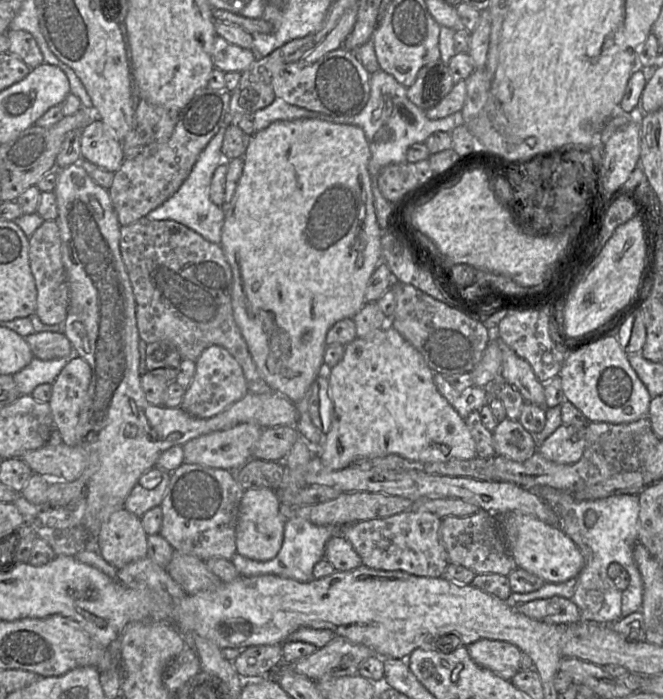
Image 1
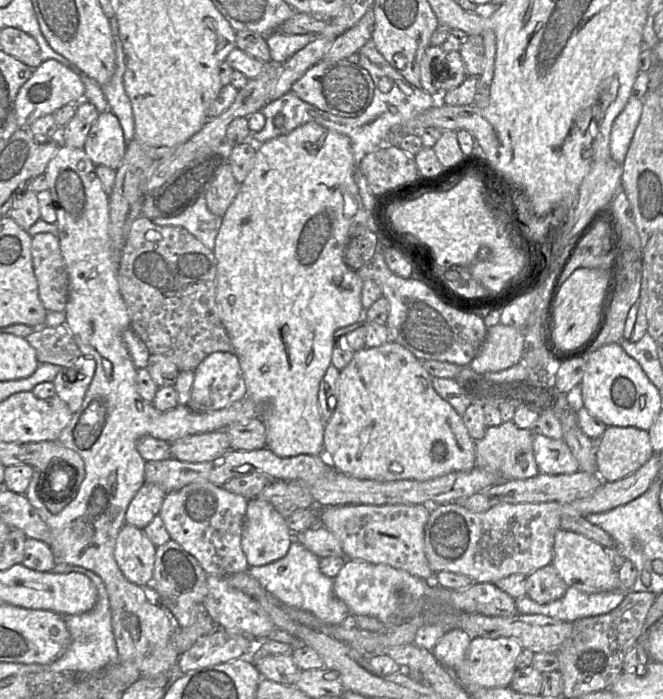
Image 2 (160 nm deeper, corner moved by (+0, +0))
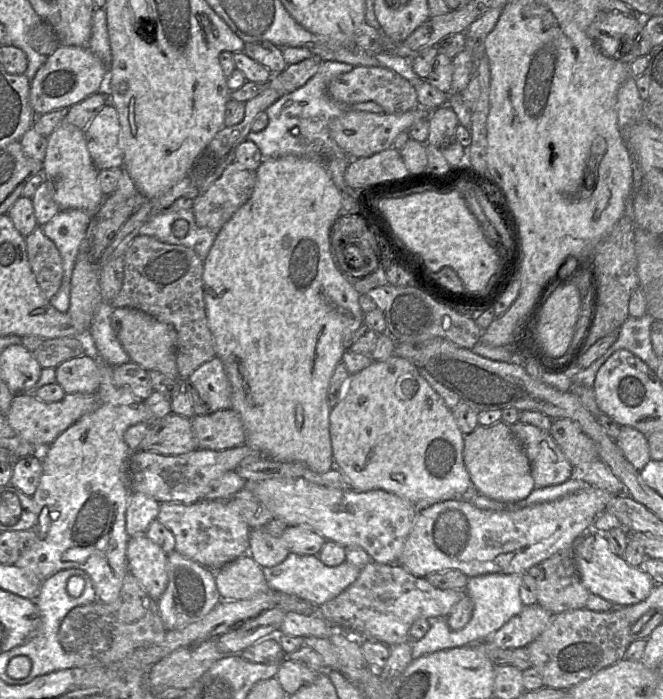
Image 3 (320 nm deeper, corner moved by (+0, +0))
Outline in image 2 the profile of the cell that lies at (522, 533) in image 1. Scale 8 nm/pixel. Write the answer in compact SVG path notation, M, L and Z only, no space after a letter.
M564 529L554 534L553 559L551 564L568 585L585 593L614 591L621 588L618 571L613 565L610 553L599 543L587 537Z

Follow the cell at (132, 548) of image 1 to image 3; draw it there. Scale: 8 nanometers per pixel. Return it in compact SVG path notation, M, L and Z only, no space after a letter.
M145 533L131 536L128 539L126 550L128 572L156 601L163 594L168 582L167 555L148 539Z

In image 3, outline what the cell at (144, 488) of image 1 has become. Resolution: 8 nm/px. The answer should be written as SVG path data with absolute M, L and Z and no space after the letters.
M132 492L125 513L126 532L129 537L145 533L159 512L160 503L139 492Z

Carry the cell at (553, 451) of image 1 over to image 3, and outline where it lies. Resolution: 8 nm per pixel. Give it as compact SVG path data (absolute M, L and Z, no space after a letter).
M519 421L509 426L525 450L535 488L558 485L575 475L574 467L548 432Z

